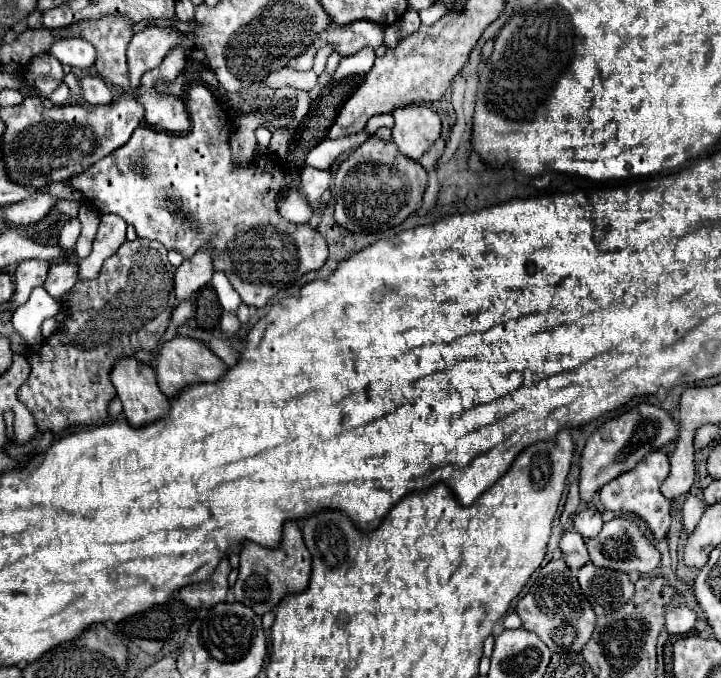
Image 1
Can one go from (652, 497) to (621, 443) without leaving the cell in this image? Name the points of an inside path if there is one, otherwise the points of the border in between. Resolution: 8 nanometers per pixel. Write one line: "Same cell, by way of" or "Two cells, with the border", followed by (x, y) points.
Two cells, with the border (612, 482), (615, 478), (618, 478), (618, 475), (634, 470), (634, 467), (641, 463), (642, 459), (646, 458), (646, 455), (657, 450)

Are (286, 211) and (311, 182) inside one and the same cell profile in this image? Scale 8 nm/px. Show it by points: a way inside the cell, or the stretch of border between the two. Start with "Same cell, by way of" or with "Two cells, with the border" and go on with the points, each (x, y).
Two cells, with the border (297, 186), (299, 190), (301, 190), (301, 192), (303, 193), (305, 200), (308, 201), (310, 207), (312, 207), (312, 209), (314, 210)

